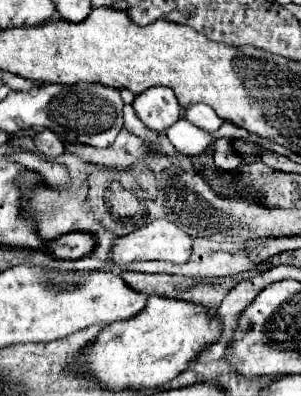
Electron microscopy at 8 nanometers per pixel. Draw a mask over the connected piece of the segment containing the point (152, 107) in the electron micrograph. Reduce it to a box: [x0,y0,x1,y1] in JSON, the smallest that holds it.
[134,87,182,131]

